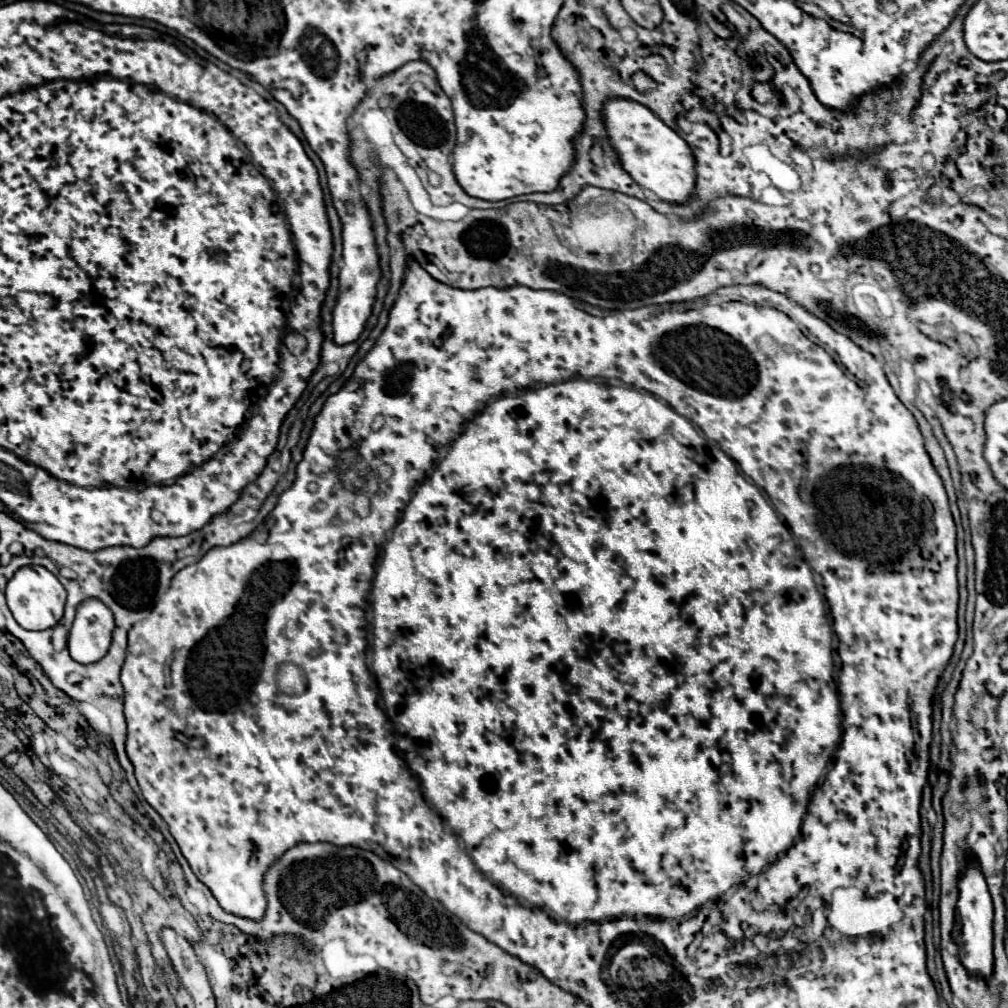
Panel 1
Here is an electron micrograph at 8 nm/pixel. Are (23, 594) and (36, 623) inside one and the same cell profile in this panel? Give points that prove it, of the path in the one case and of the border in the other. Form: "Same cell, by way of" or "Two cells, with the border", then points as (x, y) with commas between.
Same cell, by way of (34, 606)

